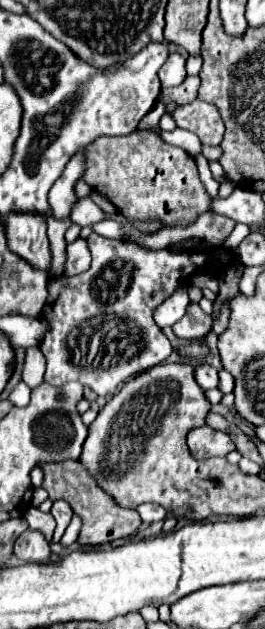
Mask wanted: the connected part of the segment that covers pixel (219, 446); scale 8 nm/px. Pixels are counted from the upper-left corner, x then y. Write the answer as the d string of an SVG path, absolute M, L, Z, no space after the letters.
M200 426L188 432L188 448L196 460L204 460L226 456L234 450L234 442L226 432L212 430L210 426Z

